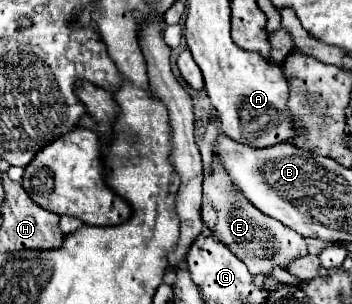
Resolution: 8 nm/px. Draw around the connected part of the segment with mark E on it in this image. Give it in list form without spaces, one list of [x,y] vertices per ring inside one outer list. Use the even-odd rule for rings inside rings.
[[[214,160],[212,170],[212,176],[204,178],[202,220],[220,238],[220,242],[226,244],[230,252],[236,254],[248,266],[250,274],[268,274],[274,266],[284,268],[290,260],[308,254],[304,238],[288,226],[284,226],[282,222],[276,222],[274,218],[260,214],[260,210],[256,210],[232,186],[232,182],[228,182],[228,176],[224,176],[224,170],[220,170],[220,162]]]

